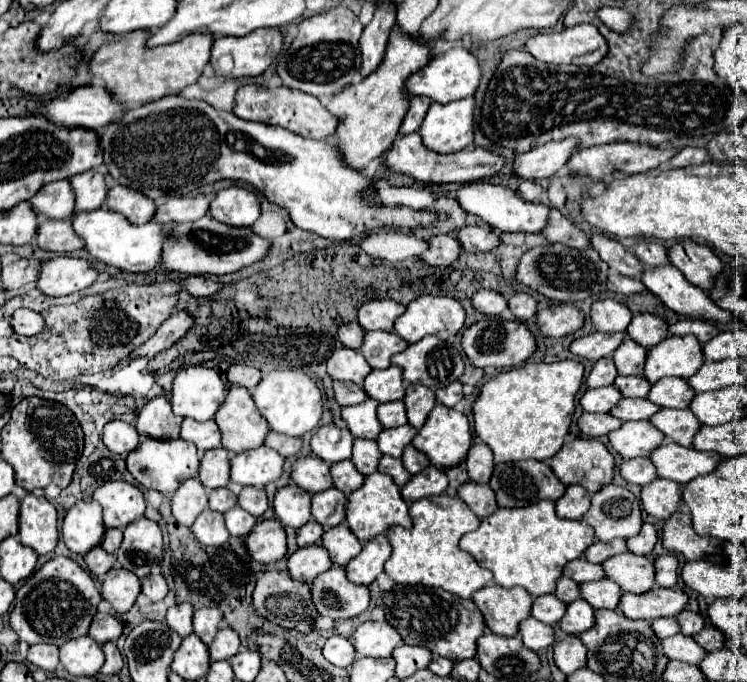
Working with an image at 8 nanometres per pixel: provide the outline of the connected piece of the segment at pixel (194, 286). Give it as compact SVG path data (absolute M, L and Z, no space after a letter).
M188 276L182 282L182 290L190 292L192 296L212 296L222 288L224 288L224 284L212 282L210 278L204 278L204 276Z

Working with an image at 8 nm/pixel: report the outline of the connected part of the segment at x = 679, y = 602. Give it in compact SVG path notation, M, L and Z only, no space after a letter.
M652 588L644 594L622 594L618 610L632 620L656 620L662 616L678 616L688 604L688 596L674 588Z

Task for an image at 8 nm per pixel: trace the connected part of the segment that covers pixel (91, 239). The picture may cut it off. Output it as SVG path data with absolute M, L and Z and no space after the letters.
M98 208L92 212L78 212L72 216L72 228L78 238L84 242L84 250L88 254L108 266L126 270L126 272L150 272L158 266L158 258L162 254L162 238L170 232L170 226L158 226L154 222L142 226L130 226L122 214L116 214L108 208Z

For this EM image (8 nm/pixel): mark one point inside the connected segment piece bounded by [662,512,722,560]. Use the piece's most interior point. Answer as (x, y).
(678, 536)

